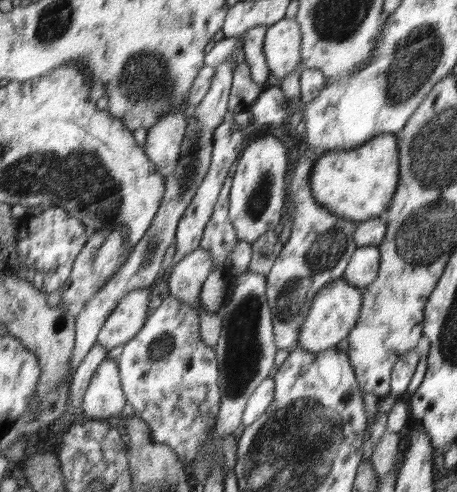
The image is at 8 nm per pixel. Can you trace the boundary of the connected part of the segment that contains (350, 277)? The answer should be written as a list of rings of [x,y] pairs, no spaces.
[[[369,245],[356,248],[351,256],[343,278],[348,284],[364,290],[377,277],[380,262],[380,250],[377,246]]]

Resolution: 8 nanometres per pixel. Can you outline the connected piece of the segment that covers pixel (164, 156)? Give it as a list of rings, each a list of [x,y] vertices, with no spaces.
[[[185,111],[166,113],[147,132],[144,145],[146,156],[157,169],[158,174],[164,178],[174,171],[178,163],[187,118]]]

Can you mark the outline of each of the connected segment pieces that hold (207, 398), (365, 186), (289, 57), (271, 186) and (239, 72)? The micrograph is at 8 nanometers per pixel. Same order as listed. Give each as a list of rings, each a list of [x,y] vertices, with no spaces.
[[[165,293],[161,305],[154,309],[133,339],[123,345],[117,364],[120,370],[121,385],[130,406],[138,417],[146,421],[154,442],[167,444],[188,465],[192,462],[205,436],[212,432],[217,422],[221,392],[218,387],[218,361],[214,349],[201,341],[199,333],[200,306],[190,306],[176,296]]]
[[[394,133],[376,136],[358,148],[346,151],[326,151],[314,164],[310,176],[311,193],[318,204],[325,206],[328,212],[343,216],[348,220],[370,220],[384,214],[400,184],[400,160],[398,153],[398,137]]]
[[[284,17],[267,27],[263,42],[264,56],[274,78],[286,78],[303,67],[301,30],[295,17]]]
[[[266,134],[255,137],[243,150],[234,166],[228,220],[233,224],[237,241],[244,240],[252,245],[266,232],[274,230],[282,220],[288,147],[280,138]]]
[[[246,63],[236,64],[229,92],[228,111],[248,112],[263,89],[263,85],[256,84],[251,79],[251,70]]]

